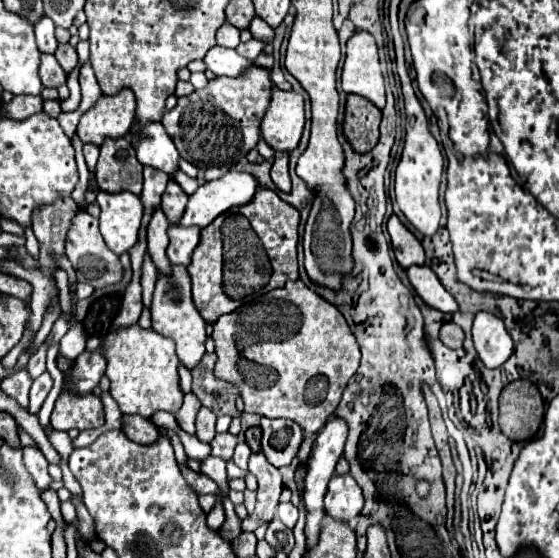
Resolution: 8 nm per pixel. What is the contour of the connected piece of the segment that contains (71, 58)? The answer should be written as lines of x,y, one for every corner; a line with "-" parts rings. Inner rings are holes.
58,45
58,49
56,49
56,59
58,59
58,63
62,65
62,69
66,71
66,73
70,73
74,67
76,67
76,63
78,63
78,55
76,55
76,49
72,47
72,45

